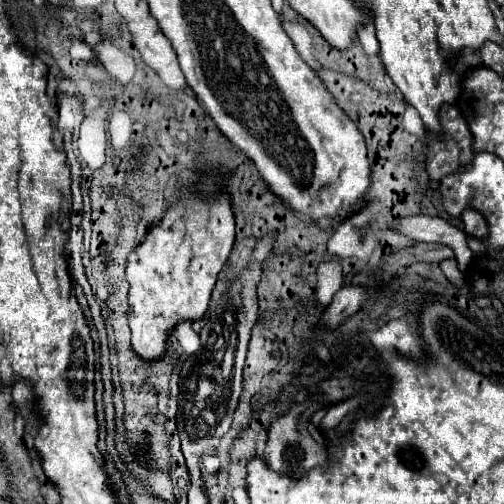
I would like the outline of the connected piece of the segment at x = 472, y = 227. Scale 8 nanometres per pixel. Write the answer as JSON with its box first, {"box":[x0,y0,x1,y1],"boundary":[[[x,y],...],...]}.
{"box":[461,210,488,239],"boundary":[[[465,210],[461,216],[461,220],[464,225],[464,231],[468,236],[481,239],[481,237],[488,234],[488,224],[483,215],[476,210]]]}

